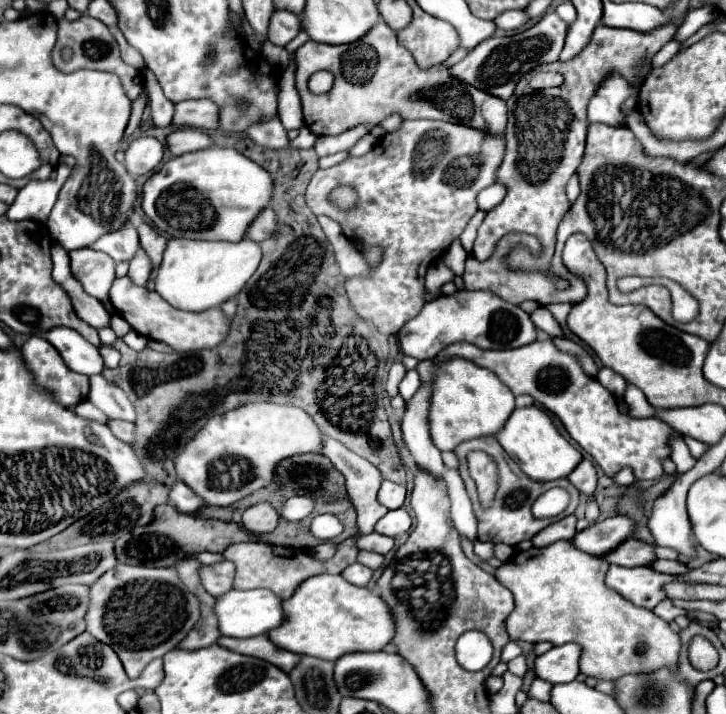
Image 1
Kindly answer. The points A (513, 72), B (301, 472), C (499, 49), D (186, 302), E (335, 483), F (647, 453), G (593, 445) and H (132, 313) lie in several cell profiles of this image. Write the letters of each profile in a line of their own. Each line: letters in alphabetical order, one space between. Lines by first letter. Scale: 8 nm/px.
A C
B E
D
F G
H

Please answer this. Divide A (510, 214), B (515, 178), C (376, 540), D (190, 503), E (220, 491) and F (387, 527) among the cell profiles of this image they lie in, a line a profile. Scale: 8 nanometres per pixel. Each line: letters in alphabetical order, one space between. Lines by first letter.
A B
C
D
E
F

